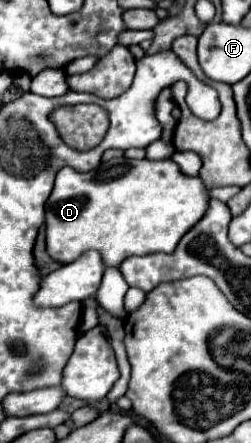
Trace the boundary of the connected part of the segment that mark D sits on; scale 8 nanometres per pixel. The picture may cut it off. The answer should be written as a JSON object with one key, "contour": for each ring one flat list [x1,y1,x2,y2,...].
{"contour":[[112,158,100,164,94,172,76,172,62,168,56,176,54,190,46,204,46,248,54,260,64,264,74,262,88,250,98,250,106,266,120,266,130,256,144,256,152,252,172,252,180,238,204,218,210,194,198,176,186,176,178,164,170,160,128,160]]}

